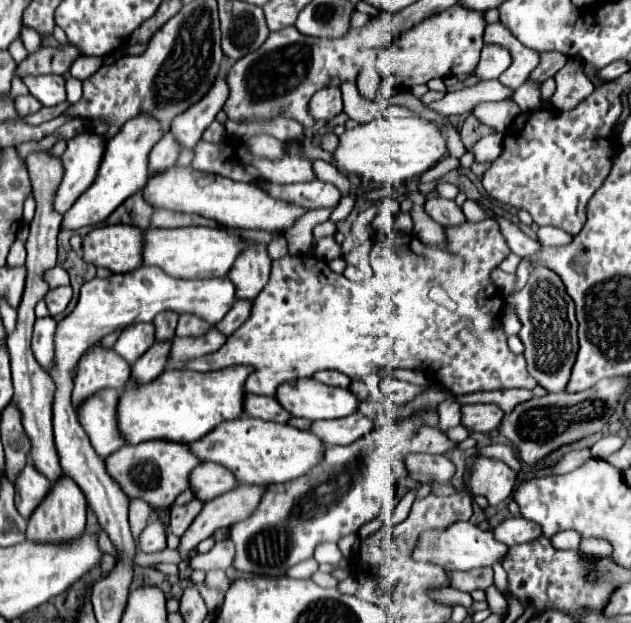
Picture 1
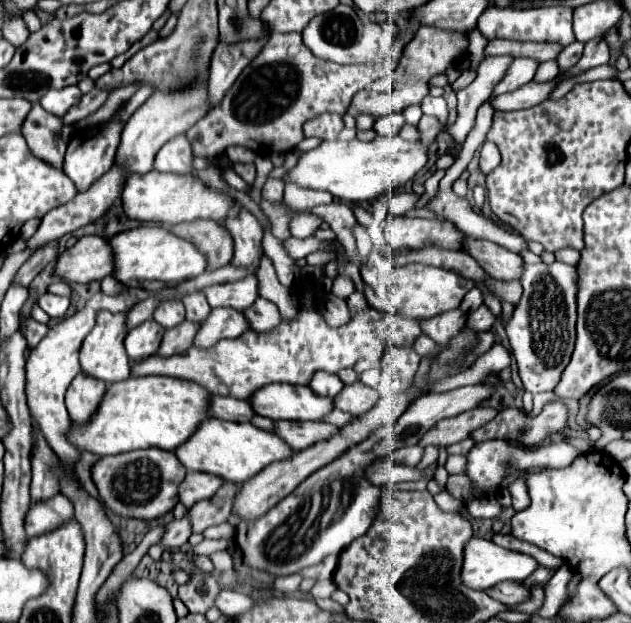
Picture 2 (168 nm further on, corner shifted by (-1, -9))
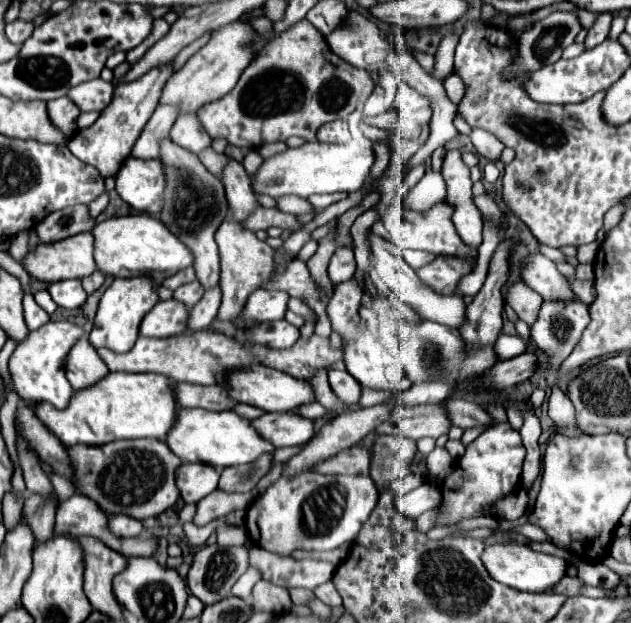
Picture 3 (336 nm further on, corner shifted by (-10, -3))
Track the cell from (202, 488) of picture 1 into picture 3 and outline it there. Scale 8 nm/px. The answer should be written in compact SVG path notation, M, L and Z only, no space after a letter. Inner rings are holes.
M184 463L176 471L176 485L184 503L198 503L218 487L220 473L204 463Z

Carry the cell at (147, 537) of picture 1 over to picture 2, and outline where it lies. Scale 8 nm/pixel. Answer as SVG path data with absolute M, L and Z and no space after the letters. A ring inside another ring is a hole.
M185 515L179 521L171 521L165 527L167 527L167 531L165 531L163 541L161 541L163 547L181 547L181 545L187 543L187 539L193 533L191 531L191 519L189 519L189 515Z

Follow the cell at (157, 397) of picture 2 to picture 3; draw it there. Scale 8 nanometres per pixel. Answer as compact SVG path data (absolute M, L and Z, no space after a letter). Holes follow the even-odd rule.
M108 373L98 385L72 395L68 409L58 411L48 403L36 405L36 415L64 445L106 445L118 439L166 439L178 417L174 381L158 373Z

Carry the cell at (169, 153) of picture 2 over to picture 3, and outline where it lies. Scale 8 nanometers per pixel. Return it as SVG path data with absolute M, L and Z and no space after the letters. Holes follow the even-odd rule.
M180 115L170 129L170 139L182 149L188 149L196 155L206 147L210 147L212 143L212 139L208 137L208 133L204 133L204 127L200 125L196 115Z

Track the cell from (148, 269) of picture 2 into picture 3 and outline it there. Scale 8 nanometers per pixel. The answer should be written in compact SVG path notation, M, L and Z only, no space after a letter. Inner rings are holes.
M126 215L112 217L102 223L96 223L92 229L94 235L94 259L98 269L112 277L148 276L155 283L161 284L166 278L186 267L194 265L192 251L182 245L182 241L168 231L168 227L150 215Z

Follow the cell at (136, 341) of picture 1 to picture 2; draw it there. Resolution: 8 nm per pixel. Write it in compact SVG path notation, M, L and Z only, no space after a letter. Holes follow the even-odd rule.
M149 319L149 321L133 327L125 339L125 349L127 349L129 359L137 361L137 359L157 353L163 333L165 333L165 329L155 319Z

